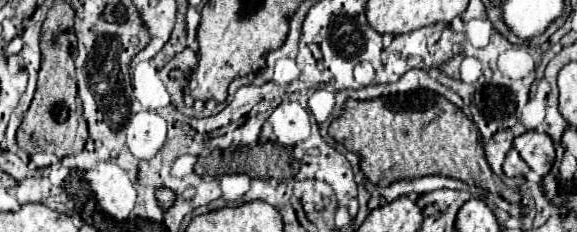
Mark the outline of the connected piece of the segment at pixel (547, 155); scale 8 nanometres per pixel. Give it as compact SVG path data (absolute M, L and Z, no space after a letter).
M524 132L514 138L514 148L522 160L540 176L546 176L554 164L554 144L542 132Z

